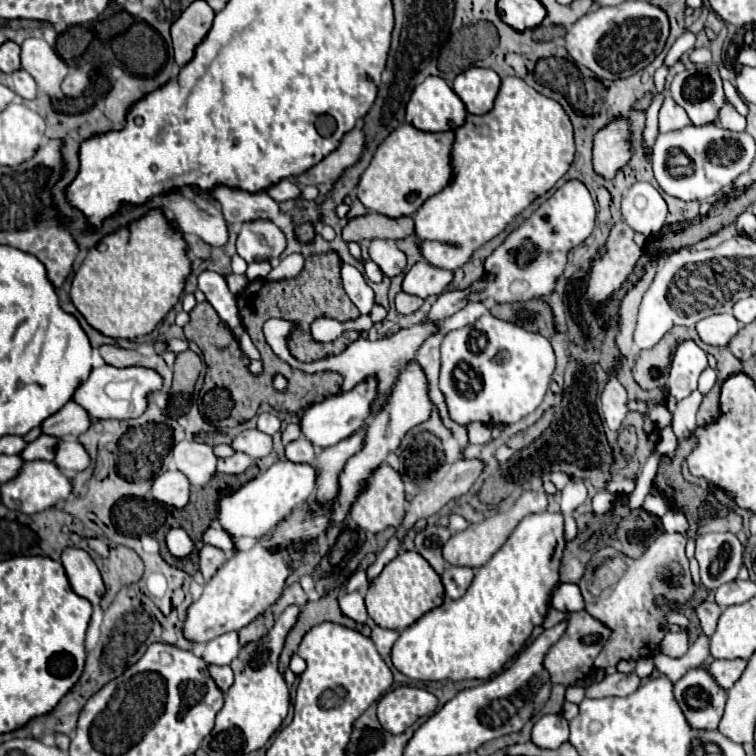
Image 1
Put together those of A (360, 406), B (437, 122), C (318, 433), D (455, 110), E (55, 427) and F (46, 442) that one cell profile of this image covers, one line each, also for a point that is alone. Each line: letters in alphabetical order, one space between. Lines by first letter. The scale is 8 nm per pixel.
A C
B D
E
F

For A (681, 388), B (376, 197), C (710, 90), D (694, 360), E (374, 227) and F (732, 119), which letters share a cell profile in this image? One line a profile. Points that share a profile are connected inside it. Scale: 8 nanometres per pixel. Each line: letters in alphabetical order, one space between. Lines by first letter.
A D
B
C
E
F

